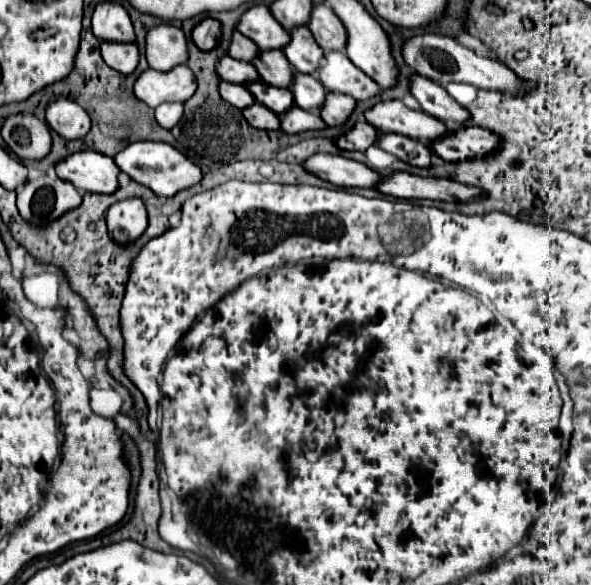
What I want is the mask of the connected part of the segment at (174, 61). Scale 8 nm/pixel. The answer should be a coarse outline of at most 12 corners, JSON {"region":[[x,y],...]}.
{"region":[[173,25],[147,33],[151,69],[187,65],[185,33]]}

